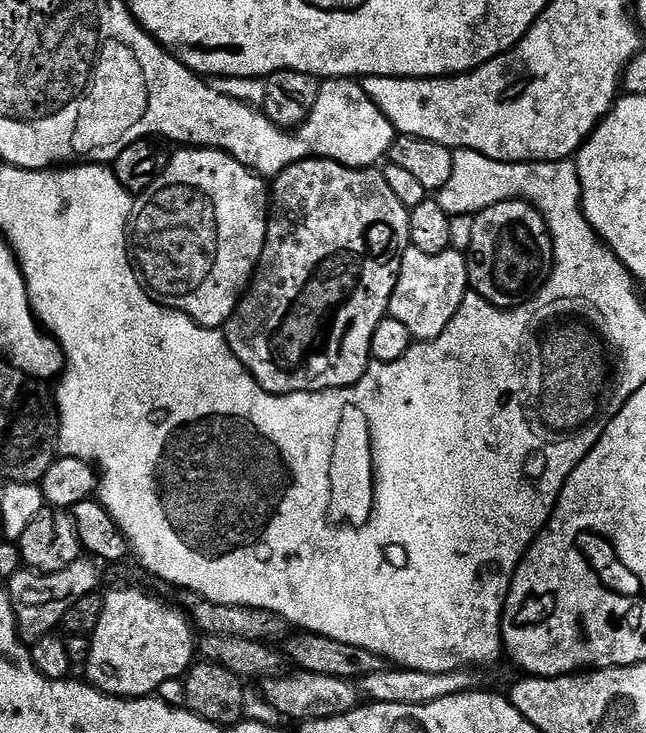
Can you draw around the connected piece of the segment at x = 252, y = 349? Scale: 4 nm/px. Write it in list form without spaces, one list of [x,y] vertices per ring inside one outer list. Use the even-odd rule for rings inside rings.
[[[313,158],[291,164],[286,171],[271,181],[268,229],[262,258],[256,264],[256,272],[252,275],[248,291],[240,297],[240,305],[222,329],[230,350],[234,350],[238,362],[242,362],[242,366],[256,379],[258,386],[262,386],[262,390],[272,392],[276,396],[299,392],[325,392],[331,388],[349,388],[351,384],[357,384],[362,379],[372,360],[374,330],[378,330],[378,322],[382,322],[388,316],[390,298],[396,285],[396,276],[400,272],[399,259],[410,244],[409,213],[409,209],[404,208],[402,202],[398,202],[394,190],[390,190],[383,171],[375,167],[347,168],[346,165],[333,160]]]

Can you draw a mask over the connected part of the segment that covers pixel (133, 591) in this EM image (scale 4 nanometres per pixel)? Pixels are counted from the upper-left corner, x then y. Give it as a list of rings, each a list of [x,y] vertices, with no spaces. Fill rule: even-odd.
[[[116,588],[107,593],[98,630],[90,637],[87,683],[107,696],[148,698],[158,692],[162,682],[181,679],[197,659],[198,636],[187,615],[172,604],[140,588]]]

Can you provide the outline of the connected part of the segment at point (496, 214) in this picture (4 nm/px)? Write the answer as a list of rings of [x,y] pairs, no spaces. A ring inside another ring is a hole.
[[[504,198],[485,212],[475,213],[473,220],[476,221],[472,224],[472,237],[468,240],[468,248],[466,247],[471,291],[486,298],[486,302],[490,302],[495,308],[516,308],[531,300],[543,288],[552,272],[552,236],[539,212],[522,200]]]

